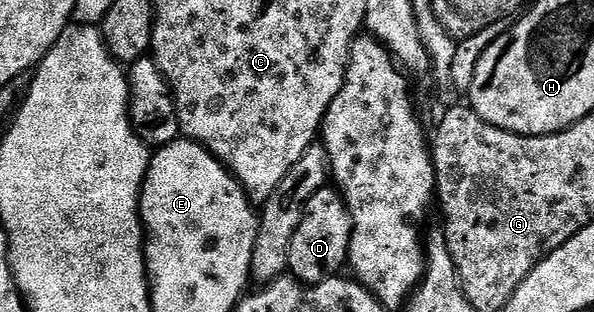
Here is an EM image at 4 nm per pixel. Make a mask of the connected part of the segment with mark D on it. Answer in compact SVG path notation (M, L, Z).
M334 186L322 187L317 193L313 193L313 198L305 209L305 217L301 217L297 233L293 233L293 241L289 245L287 270L301 283L323 283L326 279L336 278L342 272L339 270L348 266L350 253L351 214L347 202Z

